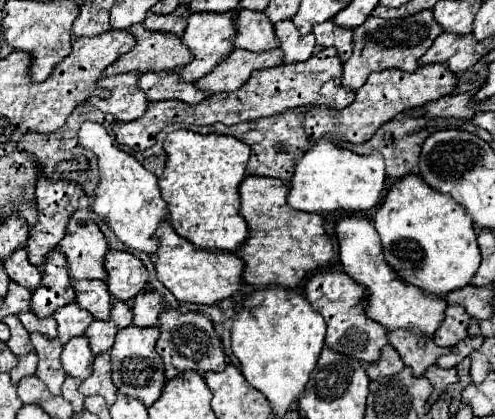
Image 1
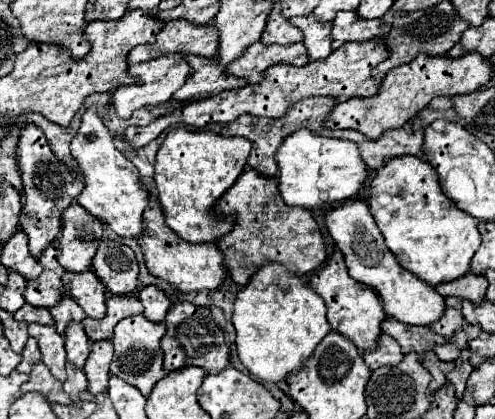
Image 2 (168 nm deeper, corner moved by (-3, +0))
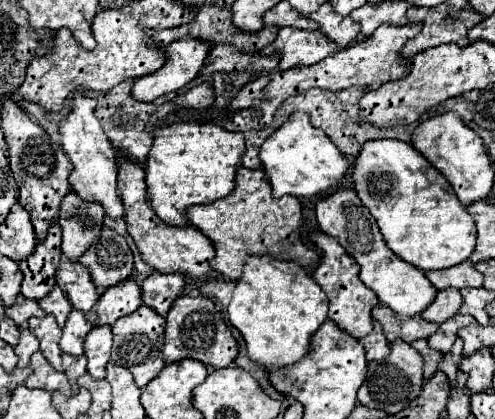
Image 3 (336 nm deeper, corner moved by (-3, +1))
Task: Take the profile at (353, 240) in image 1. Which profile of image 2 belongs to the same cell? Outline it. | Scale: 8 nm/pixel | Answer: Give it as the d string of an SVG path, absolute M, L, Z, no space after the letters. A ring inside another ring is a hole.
M347 201L333 207L325 215L325 227L337 247L343 251L349 275L355 281L371 287L383 299L387 317L407 325L431 325L443 315L445 299L435 291L435 287L421 281L417 275L411 275L397 263L395 255L387 249L383 235L375 225L365 201Z

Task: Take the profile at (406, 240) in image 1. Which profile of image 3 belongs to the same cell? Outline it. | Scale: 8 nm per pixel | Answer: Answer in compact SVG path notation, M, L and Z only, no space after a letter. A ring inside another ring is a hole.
M401 140L367 142L351 170L355 192L377 220L387 246L415 268L443 270L469 260L475 248L475 222L457 200L451 184L411 144Z

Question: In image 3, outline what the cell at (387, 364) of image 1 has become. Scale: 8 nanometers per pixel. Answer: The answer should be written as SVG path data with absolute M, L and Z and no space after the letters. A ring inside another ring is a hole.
M375 322L373 326L373 332L367 334L363 340L359 340L365 348L365 354L367 354L367 360L385 360L385 356L391 352L391 346L387 342L387 338L383 336L383 328L379 322Z

